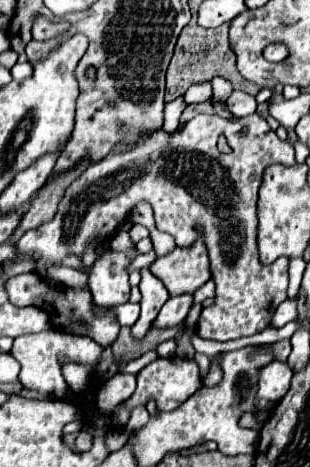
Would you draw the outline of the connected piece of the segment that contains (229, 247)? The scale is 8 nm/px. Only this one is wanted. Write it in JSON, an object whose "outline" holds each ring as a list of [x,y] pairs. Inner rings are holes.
{"outline":[[[198,114],[192,118],[184,130],[174,132],[172,136],[164,134],[164,130],[154,132],[146,142],[136,144],[124,154],[108,156],[106,160],[98,164],[90,164],[86,172],[82,172],[66,190],[58,204],[56,216],[40,224],[38,228],[26,230],[22,238],[18,240],[18,248],[22,252],[38,252],[42,258],[38,264],[38,274],[46,276],[46,268],[60,264],[60,260],[66,254],[80,256],[86,250],[86,244],[100,234],[100,230],[118,230],[118,224],[128,218],[128,212],[138,204],[140,200],[146,200],[152,204],[154,220],[158,224],[160,232],[168,232],[174,236],[178,246],[192,244],[198,236],[198,230],[194,228],[200,224],[204,228],[206,246],[210,254],[212,264],[212,278],[216,280],[216,296],[214,304],[204,308],[196,334],[206,340],[218,340],[228,342],[242,336],[252,336],[264,328],[270,326],[270,316],[274,314],[276,304],[282,304],[286,300],[286,288],[288,288],[288,258],[278,258],[276,262],[264,266],[258,260],[258,246],[256,246],[256,202],[258,202],[258,188],[262,180],[262,172],[272,162],[284,162],[294,164],[294,146],[290,142],[284,142],[276,136],[276,132],[270,130],[264,118],[258,114],[252,114],[248,118],[236,118],[236,120],[224,120],[220,116],[206,116]],[[224,136],[230,152],[218,150],[218,138]]]}

